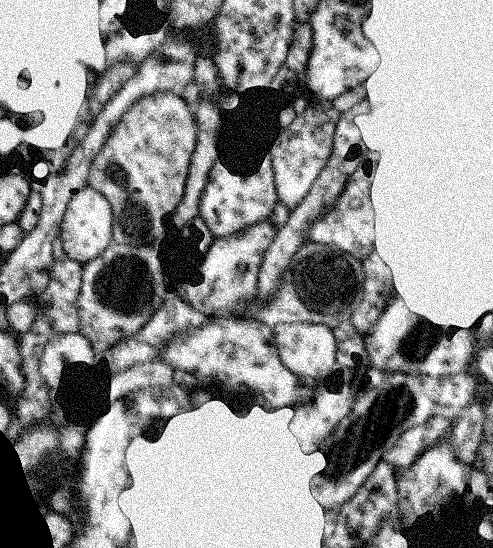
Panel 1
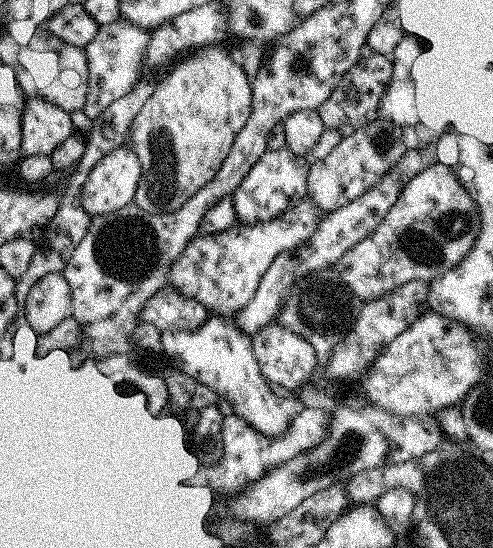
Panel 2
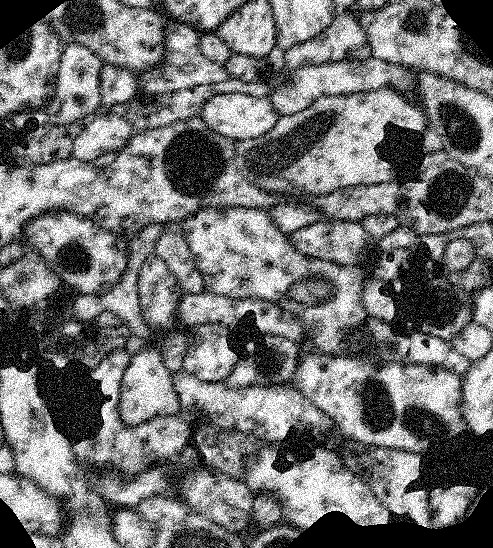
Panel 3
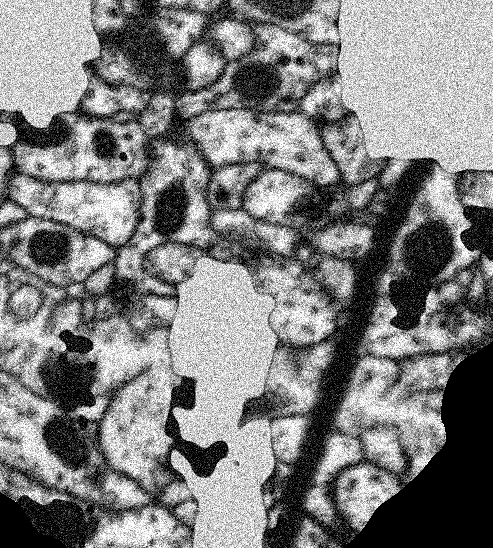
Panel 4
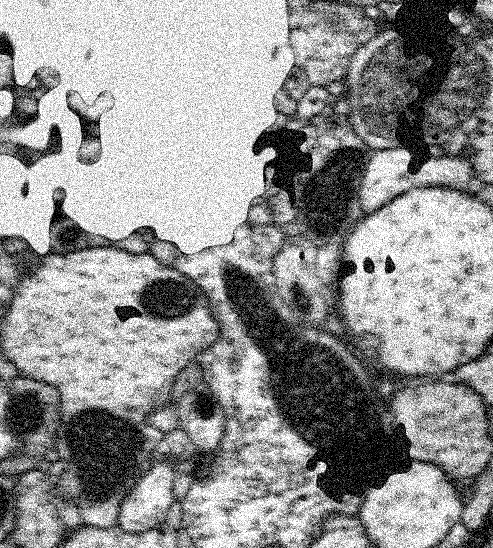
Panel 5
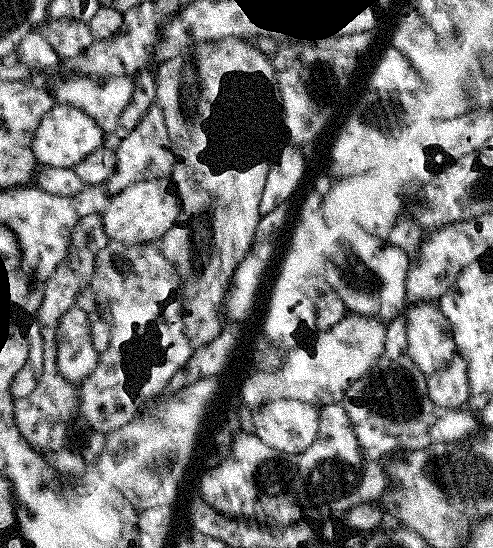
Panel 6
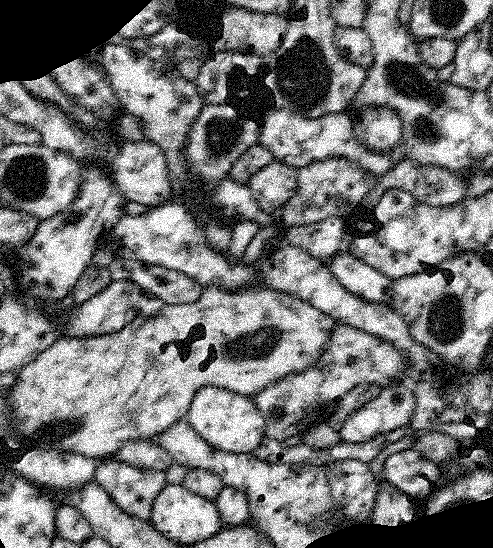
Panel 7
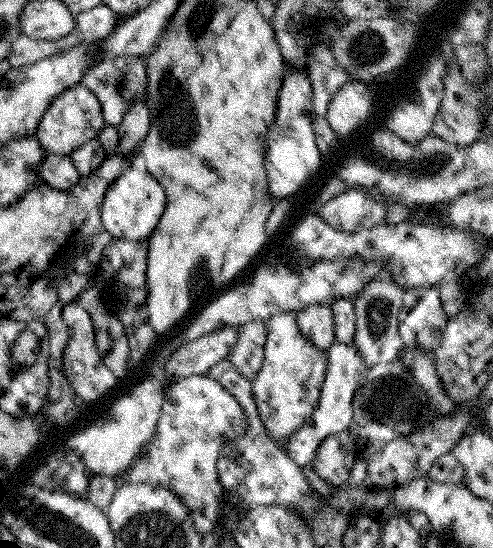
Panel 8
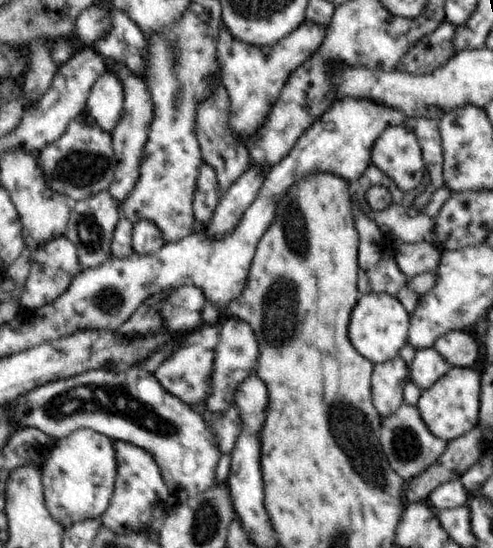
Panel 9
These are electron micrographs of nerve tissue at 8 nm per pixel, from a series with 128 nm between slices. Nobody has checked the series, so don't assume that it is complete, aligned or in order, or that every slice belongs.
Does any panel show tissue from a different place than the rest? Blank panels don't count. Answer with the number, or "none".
5

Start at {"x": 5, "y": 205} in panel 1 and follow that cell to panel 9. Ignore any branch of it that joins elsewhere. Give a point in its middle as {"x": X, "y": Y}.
{"x": 448, "y": 408}

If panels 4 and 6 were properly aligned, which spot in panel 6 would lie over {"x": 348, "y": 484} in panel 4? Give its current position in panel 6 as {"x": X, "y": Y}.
{"x": 12, "y": 239}

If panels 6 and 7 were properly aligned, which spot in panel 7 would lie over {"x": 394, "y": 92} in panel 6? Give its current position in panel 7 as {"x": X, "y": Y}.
{"x": 7, "y": 186}

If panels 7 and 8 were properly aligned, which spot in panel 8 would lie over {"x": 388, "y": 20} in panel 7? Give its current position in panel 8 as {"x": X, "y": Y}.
{"x": 412, "y": 504}

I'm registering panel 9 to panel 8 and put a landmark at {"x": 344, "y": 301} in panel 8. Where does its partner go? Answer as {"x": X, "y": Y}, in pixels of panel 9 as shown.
{"x": 132, "y": 257}

